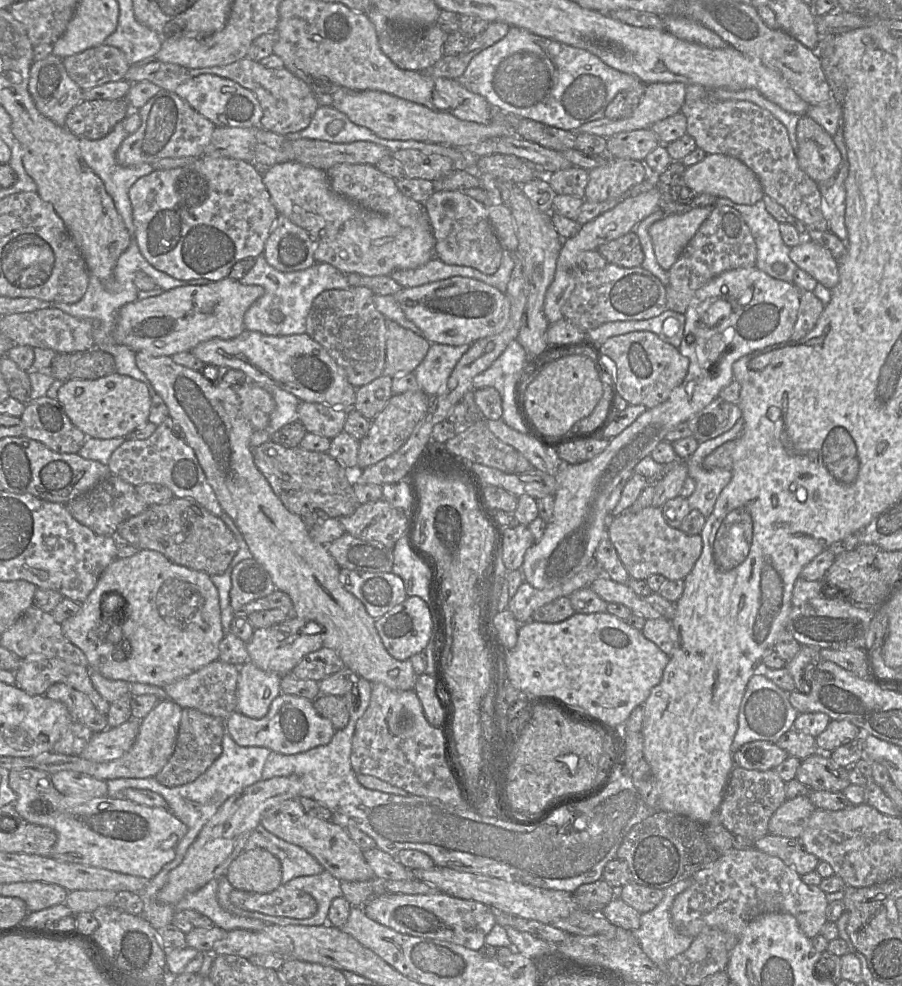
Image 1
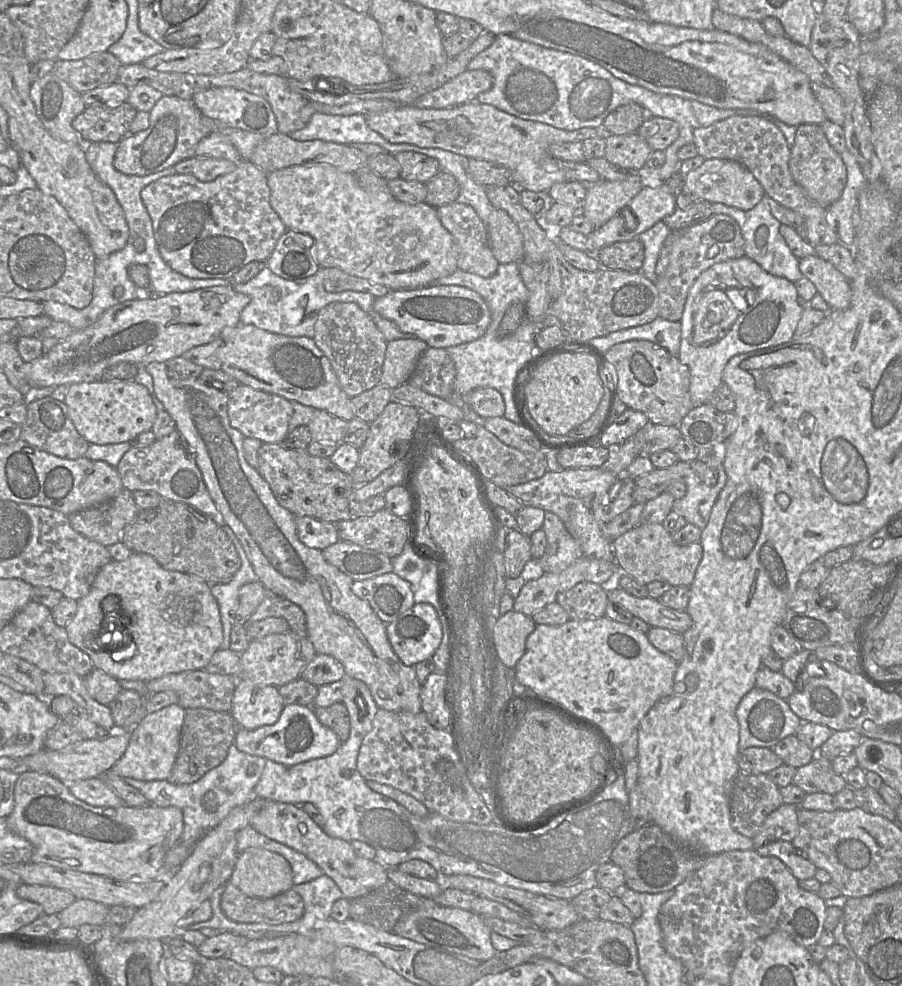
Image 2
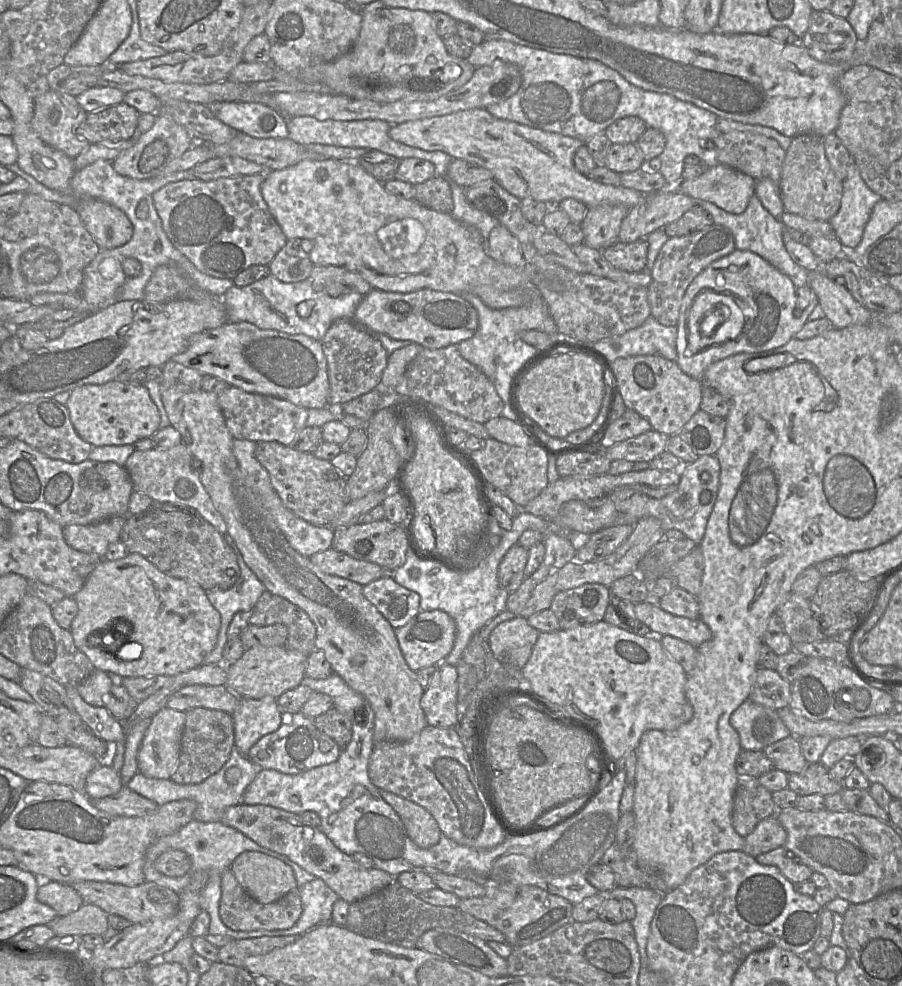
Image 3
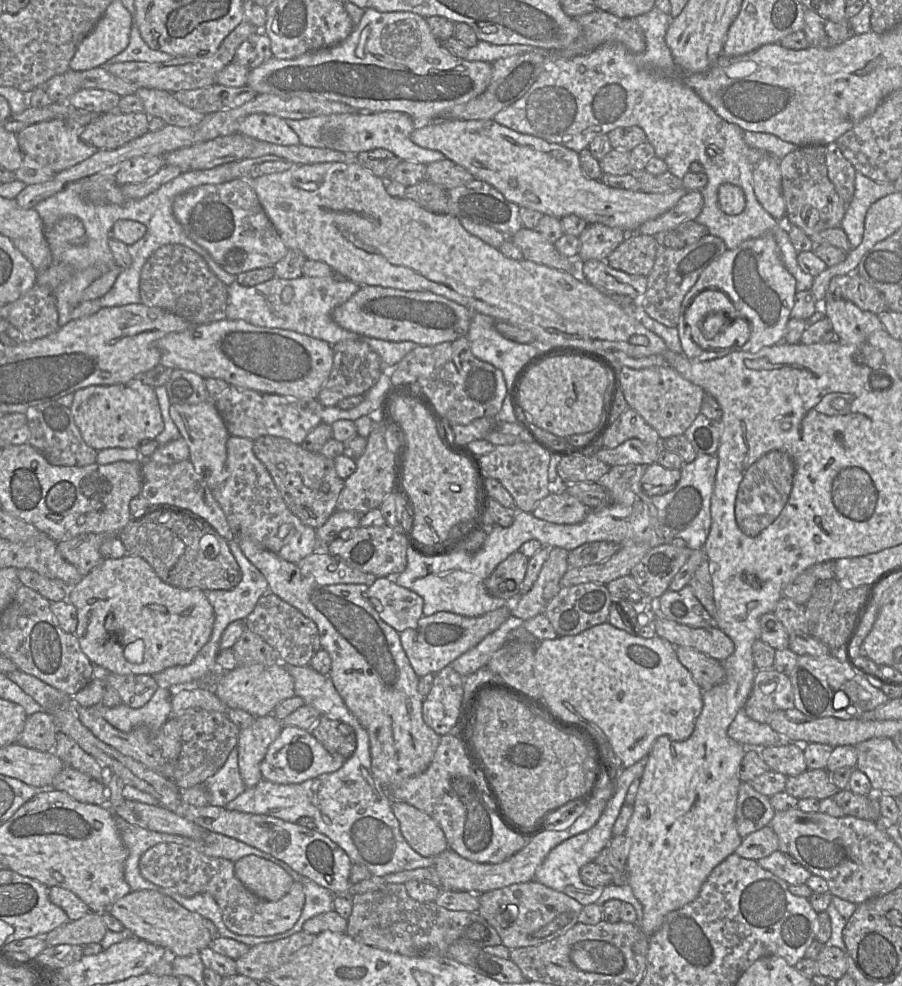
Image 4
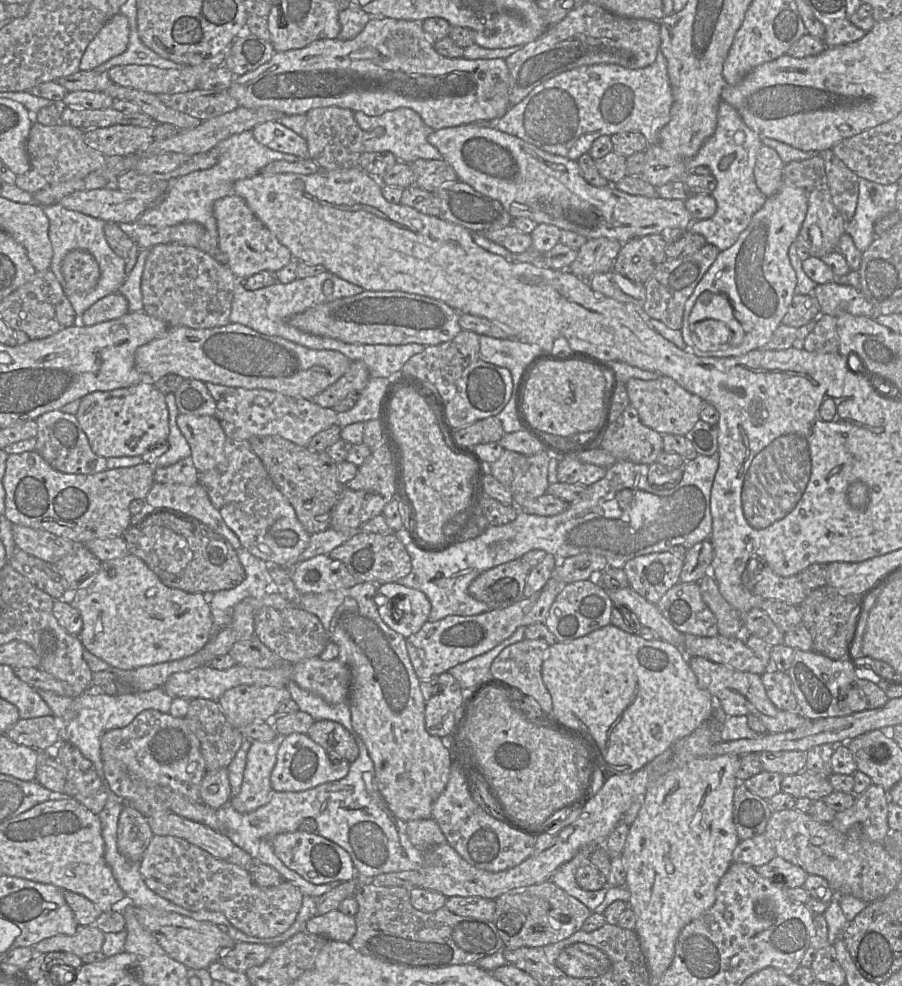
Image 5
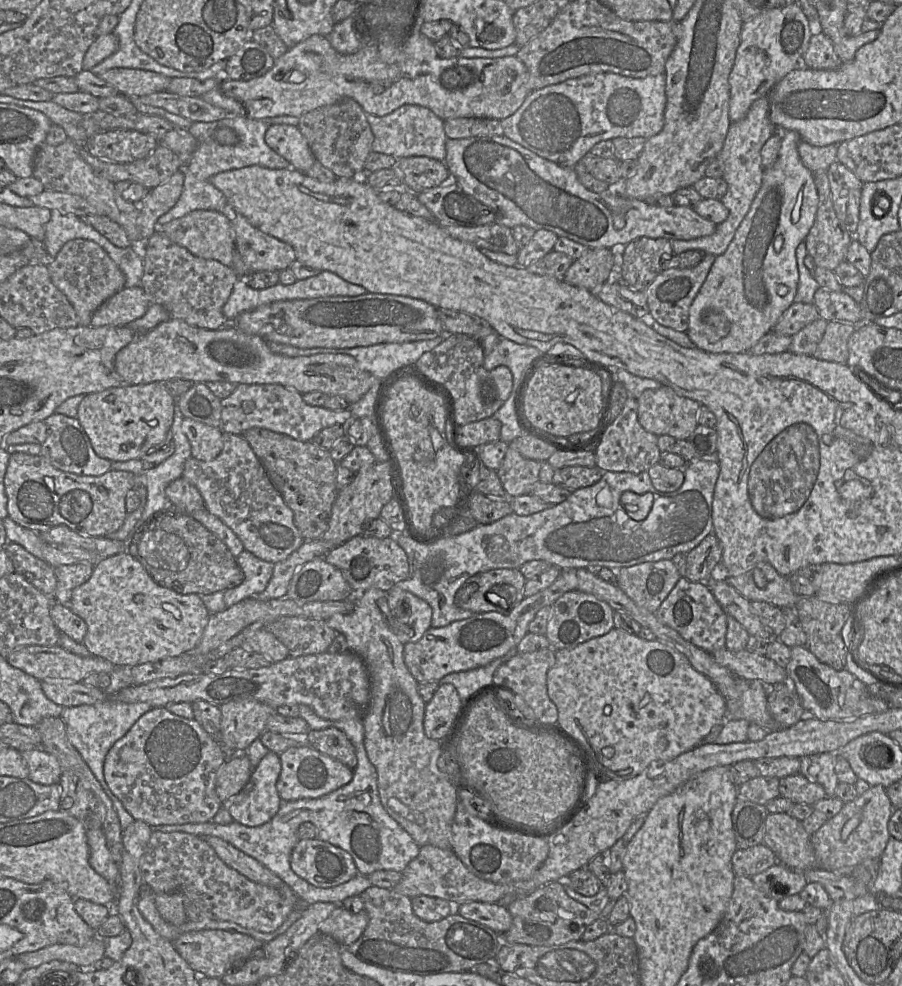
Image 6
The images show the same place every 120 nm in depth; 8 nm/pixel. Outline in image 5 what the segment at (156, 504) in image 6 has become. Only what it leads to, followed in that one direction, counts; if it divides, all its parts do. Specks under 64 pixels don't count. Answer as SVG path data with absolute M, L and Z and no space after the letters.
M173 393L166 394L165 401L169 411L169 436L167 438L169 448L156 460L154 469L173 465L179 460L191 456L190 446L176 423L180 412L176 405L175 395Z

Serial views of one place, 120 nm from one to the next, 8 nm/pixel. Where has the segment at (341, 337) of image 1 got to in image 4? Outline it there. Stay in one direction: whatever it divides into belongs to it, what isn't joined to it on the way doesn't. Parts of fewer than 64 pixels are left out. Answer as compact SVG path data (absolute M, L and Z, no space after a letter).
M345 340L332 345L332 350L332 369L317 397L324 407L337 406L341 400L347 397L365 394L377 383L382 374L380 356L365 342Z

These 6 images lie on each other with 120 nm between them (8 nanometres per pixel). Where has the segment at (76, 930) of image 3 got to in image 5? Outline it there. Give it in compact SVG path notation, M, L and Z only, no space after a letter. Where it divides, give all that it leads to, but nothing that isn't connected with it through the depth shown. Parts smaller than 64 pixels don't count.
M79 925L74 935L59 934L41 940L34 946L34 956L49 952L70 952L82 958L89 953L102 951L104 939L104 932L96 925Z

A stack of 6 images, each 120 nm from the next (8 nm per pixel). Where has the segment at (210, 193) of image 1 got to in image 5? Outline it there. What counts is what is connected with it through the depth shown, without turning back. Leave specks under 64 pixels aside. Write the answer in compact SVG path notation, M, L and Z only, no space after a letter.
M232 194L214 202L217 221L218 247L227 257L227 267L237 279L244 279L261 271L277 272L294 258L290 250L255 216L245 200Z

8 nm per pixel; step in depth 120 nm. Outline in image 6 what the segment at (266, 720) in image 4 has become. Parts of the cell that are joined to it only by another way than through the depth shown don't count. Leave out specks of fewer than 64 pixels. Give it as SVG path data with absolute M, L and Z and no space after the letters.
M269 751L255 767L244 788L228 804L223 804L234 821L256 827L277 814L281 805L276 789L280 771L279 755Z

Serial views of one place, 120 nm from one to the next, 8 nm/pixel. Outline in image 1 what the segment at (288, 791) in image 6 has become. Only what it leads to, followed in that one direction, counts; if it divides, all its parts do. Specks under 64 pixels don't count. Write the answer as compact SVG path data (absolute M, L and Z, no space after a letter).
M283 693L272 701L268 713L263 718L250 718L236 710L225 719L225 729L239 746L265 747L271 752L284 755L297 754L326 745L336 731L328 719L317 713L313 701Z

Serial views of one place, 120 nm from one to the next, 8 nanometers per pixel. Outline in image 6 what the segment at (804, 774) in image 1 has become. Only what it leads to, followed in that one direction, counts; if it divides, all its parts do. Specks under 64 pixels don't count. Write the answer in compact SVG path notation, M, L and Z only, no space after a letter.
M801 774L779 779L779 794L780 797L790 799L794 804L810 806L827 797L820 784Z

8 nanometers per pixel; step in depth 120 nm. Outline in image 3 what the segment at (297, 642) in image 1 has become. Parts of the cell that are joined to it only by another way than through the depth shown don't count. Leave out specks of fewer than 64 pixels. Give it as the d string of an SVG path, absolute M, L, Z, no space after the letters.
M255 646L245 650L234 663L227 665L225 686L239 698L259 699L265 696L278 698L285 691L301 684L305 677L307 655L285 646Z

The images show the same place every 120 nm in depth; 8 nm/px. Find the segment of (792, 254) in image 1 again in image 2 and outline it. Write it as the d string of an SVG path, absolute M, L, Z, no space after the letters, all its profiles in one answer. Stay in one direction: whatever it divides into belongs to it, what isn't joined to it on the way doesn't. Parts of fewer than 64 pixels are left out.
M816 254L799 259L799 270L810 280L830 310L845 310L851 301L850 281L829 261Z

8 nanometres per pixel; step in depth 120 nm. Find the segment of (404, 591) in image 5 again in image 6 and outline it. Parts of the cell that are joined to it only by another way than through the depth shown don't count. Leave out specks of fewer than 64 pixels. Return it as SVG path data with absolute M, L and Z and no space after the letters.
M393 586L386 591L390 615L383 615L384 622L405 645L419 641L431 627L432 608L416 595Z

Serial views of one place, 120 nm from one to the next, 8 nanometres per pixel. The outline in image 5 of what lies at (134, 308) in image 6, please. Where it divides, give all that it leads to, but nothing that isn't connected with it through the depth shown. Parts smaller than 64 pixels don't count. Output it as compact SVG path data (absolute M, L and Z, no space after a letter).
M113 293L98 300L90 306L74 326L92 326L101 322L114 320L127 314L128 301L120 293Z

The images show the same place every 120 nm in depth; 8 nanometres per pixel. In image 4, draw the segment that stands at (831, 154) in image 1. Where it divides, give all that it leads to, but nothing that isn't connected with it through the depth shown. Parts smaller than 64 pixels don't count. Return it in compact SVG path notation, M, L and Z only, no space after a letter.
M798 146L781 159L779 164L786 206L785 223L799 227L808 237L829 228L840 227L846 205L828 177L825 146Z

